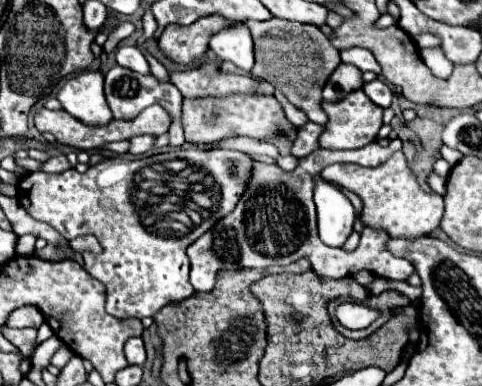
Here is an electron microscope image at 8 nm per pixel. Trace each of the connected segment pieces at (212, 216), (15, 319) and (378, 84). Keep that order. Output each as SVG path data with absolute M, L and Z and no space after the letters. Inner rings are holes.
M189 148L189 150L173 150L169 154L157 154L157 156L149 156L149 158L139 158L139 160L125 160L125 158L107 158L95 166L91 166L85 174L79 174L75 168L71 170L65 170L61 174L45 174L45 172L31 172L29 176L21 178L19 184L17 184L17 198L19 198L19 204L39 222L45 222L45 224L53 224L53 228L65 238L65 240L71 240L71 238L77 238L81 234L93 234L97 236L99 244L103 246L103 252L101 254L93 254L89 252L89 276L93 276L95 280L103 282L105 288L107 288L107 312L115 318L145 318L145 316L153 316L155 312L159 312L163 306L169 306L169 304L177 304L177 302L183 302L185 298L189 298L195 288L191 286L189 282L189 258L185 254L187 246L191 242L195 242L201 234L205 234L219 218L223 218L225 214L229 214L235 204L239 202L241 194L245 192L247 188L247 178L249 178L249 172L251 172L251 158L245 154L245 152L237 152L237 150L199 150L199 148ZM175 158L181 158L181 160L187 160L189 164L195 164L195 166L201 166L205 168L205 178L201 178L201 182L197 180L189 180L187 178L177 178L171 170L163 168L163 160L175 160Z
M19 308L17 312L13 312L13 316L7 322L7 326L13 328L27 328L27 326L39 328L41 324L43 324L43 316L35 308Z
M373 80L373 82L369 82L369 84L363 86L363 92L365 92L365 94L371 98L371 102L375 102L377 106L381 106L381 108L389 108L389 106L391 106L393 94L391 94L391 90L387 88L385 82Z

